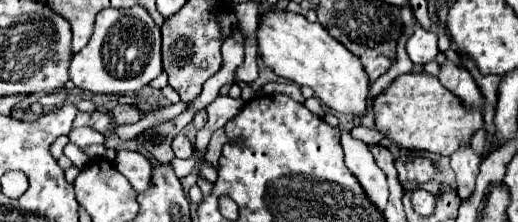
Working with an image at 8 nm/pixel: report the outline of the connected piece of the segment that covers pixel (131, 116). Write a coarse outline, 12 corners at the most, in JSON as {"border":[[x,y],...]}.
{"border":[[114,106],[114,126],[134,124],[142,112],[134,106]]}

